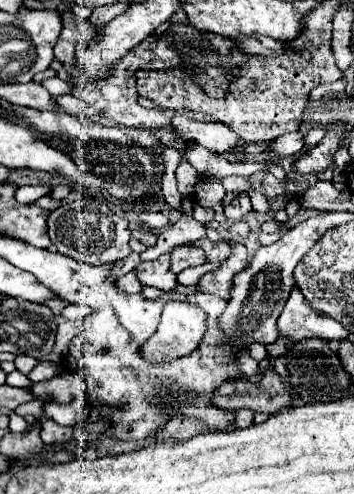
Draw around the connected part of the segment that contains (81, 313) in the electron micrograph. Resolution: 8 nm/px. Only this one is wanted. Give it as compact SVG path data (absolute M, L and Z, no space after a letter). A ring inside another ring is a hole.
M68 304L62 312L60 312L60 316L64 318L64 320L80 320L80 318L84 318L84 316L88 316L92 310L88 308L88 306L74 306L74 304Z

